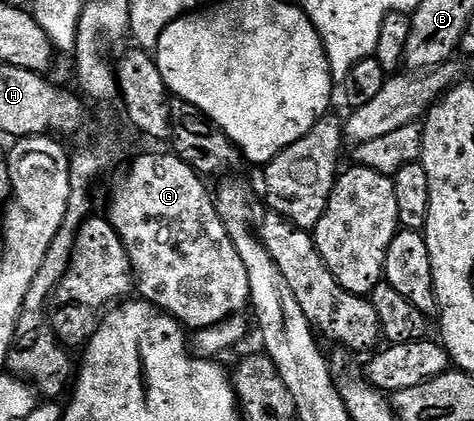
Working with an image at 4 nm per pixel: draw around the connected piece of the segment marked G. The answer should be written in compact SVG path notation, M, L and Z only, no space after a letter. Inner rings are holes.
M176 153L168 154L141 155L130 165L129 172L125 175L125 180L118 185L117 192L113 195L113 208L107 212L107 218L110 225L115 229L115 233L119 233L119 237L123 241L123 249L127 249L127 257L133 266L136 294L144 302L152 303L153 306L161 308L168 315L172 315L186 328L200 329L215 326L217 323L230 319L232 315L242 314L250 306L247 268L243 265L243 257L239 257L239 253L235 249L235 245L219 217L214 196L211 194L211 191L205 188L206 180L193 171L191 165L187 165Z

